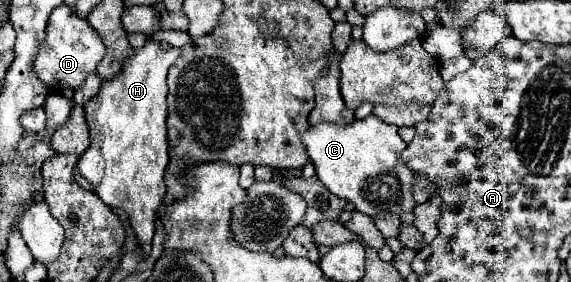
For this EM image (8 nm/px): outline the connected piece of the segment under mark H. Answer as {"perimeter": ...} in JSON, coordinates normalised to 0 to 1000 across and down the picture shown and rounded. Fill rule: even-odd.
{"perimeter":[[[256,145],[249,174],[238,174],[235,195],[217,216],[217,245],[200,280],[179,287],[175,330],[147,372],[158,450],[158,521],[137,571],[140,621],[189,734],[224,755],[252,904],[263,897],[273,819],[273,748],[291,691],[291,266],[312,195],[315,174],[284,174],[273,145]]]}

